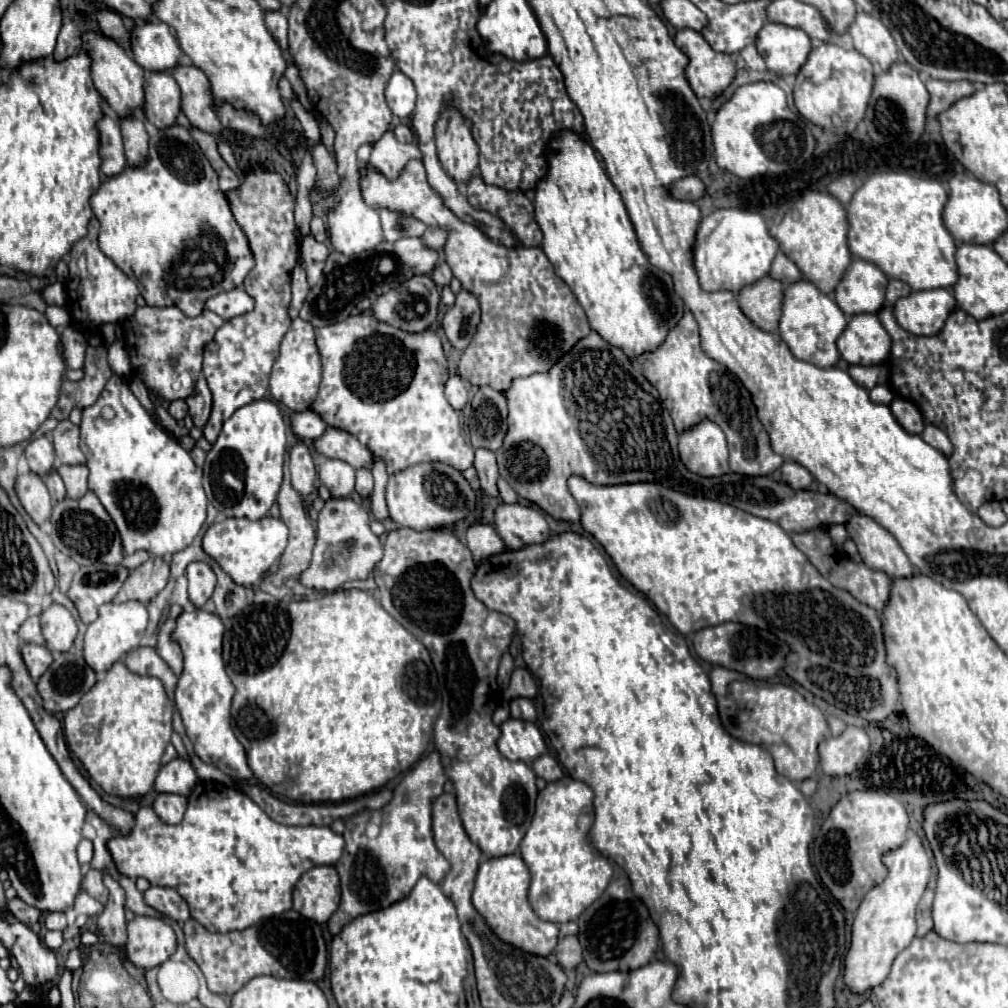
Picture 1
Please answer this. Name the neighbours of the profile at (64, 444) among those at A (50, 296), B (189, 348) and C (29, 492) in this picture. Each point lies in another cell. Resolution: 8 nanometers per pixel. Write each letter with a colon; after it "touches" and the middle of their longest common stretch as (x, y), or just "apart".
A: apart
B: apart
C: apart

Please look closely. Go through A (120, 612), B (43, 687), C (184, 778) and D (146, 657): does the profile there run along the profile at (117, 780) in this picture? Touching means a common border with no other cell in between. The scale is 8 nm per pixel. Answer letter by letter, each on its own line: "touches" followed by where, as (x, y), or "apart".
A: touches (110, 667)
B: touches (82, 696)
C: touches (156, 777)
D: touches (148, 676)

